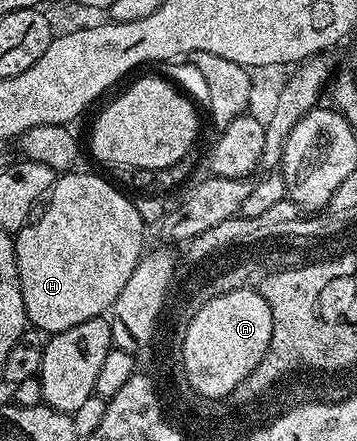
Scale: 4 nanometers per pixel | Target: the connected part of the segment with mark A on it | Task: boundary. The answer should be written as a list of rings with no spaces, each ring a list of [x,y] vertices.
[[[240,285],[236,289],[211,296],[211,306],[208,310],[203,310],[200,318],[195,318],[195,326],[182,331],[187,338],[189,381],[207,394],[226,392],[231,384],[241,381],[245,368],[250,368],[253,360],[257,360],[259,354],[264,354],[267,337],[273,336],[273,312],[269,312],[269,304],[263,299],[262,294],[251,286]]]

